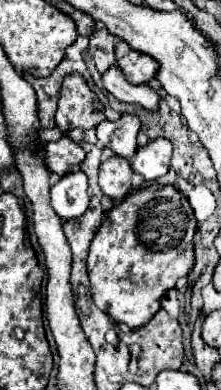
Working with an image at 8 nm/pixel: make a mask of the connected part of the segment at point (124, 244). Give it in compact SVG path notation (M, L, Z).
M152 184L148 188L136 190L126 196L120 204L116 204L104 218L100 230L92 240L92 248L88 254L88 274L94 304L104 310L112 320L122 322L130 328L144 326L158 310L160 302L170 288L174 288L176 280L188 274L194 266L194 246L192 236L196 232L196 218L192 208L182 192L174 186Z

